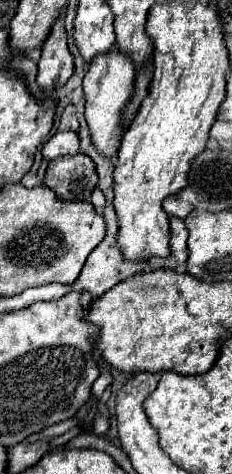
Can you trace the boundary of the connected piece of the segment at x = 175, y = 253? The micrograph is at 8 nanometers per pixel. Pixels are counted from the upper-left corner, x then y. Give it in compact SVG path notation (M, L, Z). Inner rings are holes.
M170 218L170 258L164 260L164 264L150 264L150 270L154 268L174 268L180 266L188 260L188 248L186 248L186 240L188 240L188 230L184 226L184 222L180 218Z

